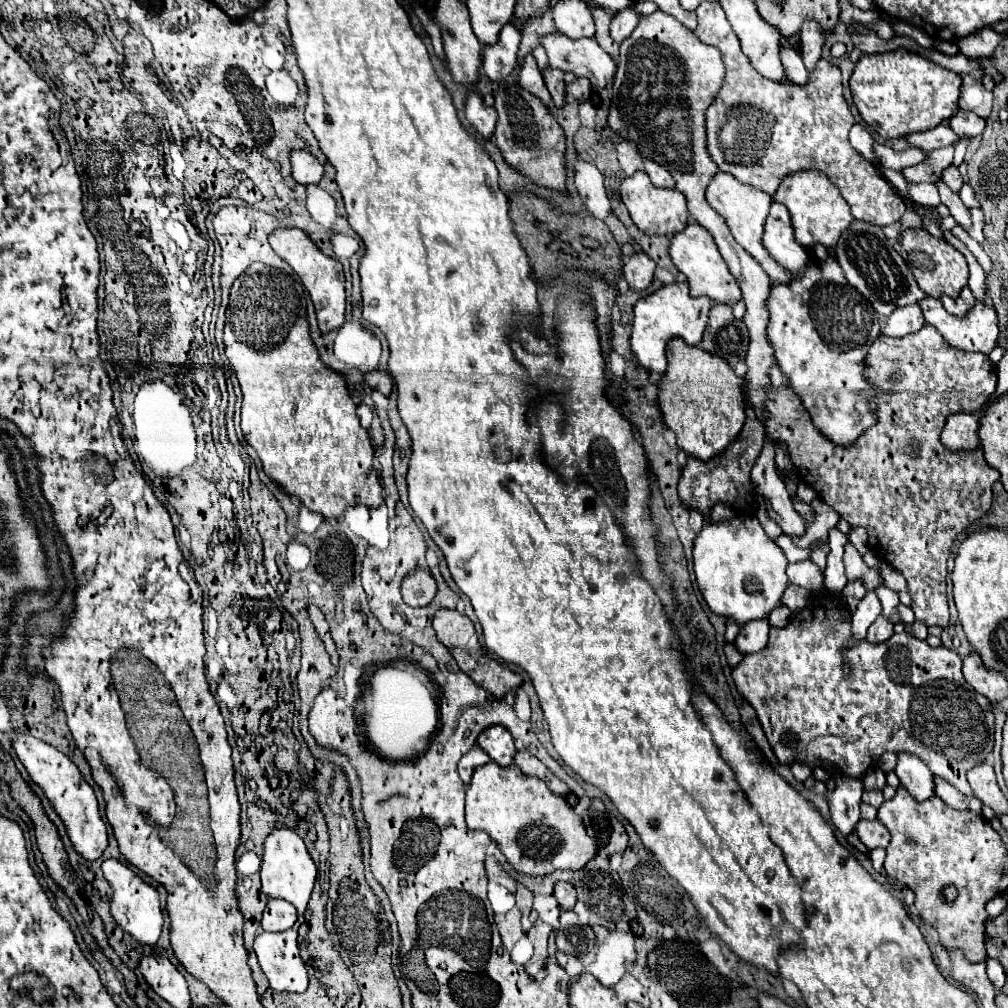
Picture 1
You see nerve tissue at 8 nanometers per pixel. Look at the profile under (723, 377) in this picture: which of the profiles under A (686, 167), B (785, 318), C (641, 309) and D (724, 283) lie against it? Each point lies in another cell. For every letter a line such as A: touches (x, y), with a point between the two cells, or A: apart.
A: touches (744, 392)
B: apart
C: touches (666, 347)
D: apart

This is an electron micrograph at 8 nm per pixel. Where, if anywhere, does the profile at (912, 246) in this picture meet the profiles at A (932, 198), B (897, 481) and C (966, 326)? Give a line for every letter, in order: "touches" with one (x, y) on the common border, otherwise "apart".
A: apart
B: apart
C: touches (932, 297)

